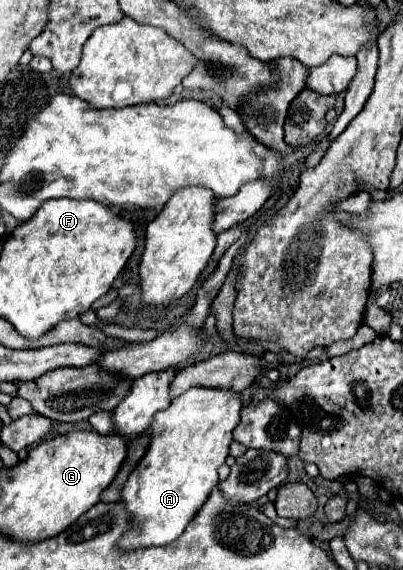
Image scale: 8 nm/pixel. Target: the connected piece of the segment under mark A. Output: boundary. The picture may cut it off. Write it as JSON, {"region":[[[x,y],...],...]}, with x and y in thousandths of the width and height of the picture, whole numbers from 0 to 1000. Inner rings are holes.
{"region":[[[476,679],[447,696],[437,696],[417,718],[382,728],[372,742],[372,781],[352,809],[323,830],[308,858],[303,858],[303,886],[323,907],[323,928],[308,942],[298,942],[298,963],[342,963],[367,956],[417,956],[452,932],[457,918],[471,918],[491,893],[511,882],[521,861],[541,851],[541,819],[566,802],[566,781],[576,777],[576,756],[596,742],[600,704],[591,689],[556,682],[506,682]]]}

